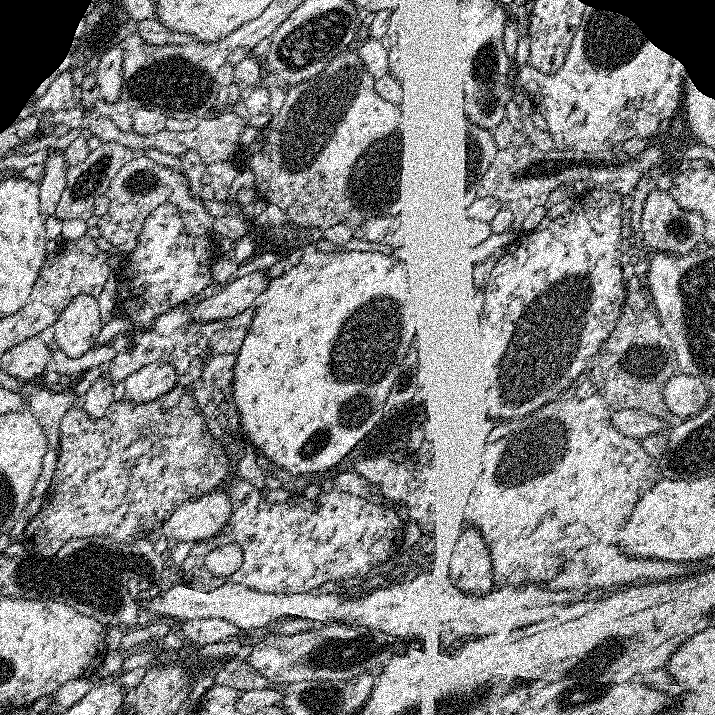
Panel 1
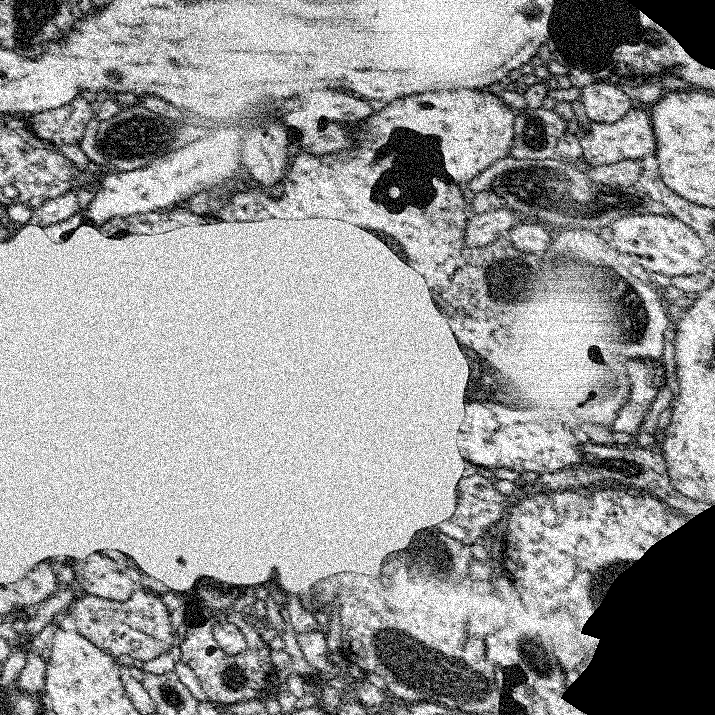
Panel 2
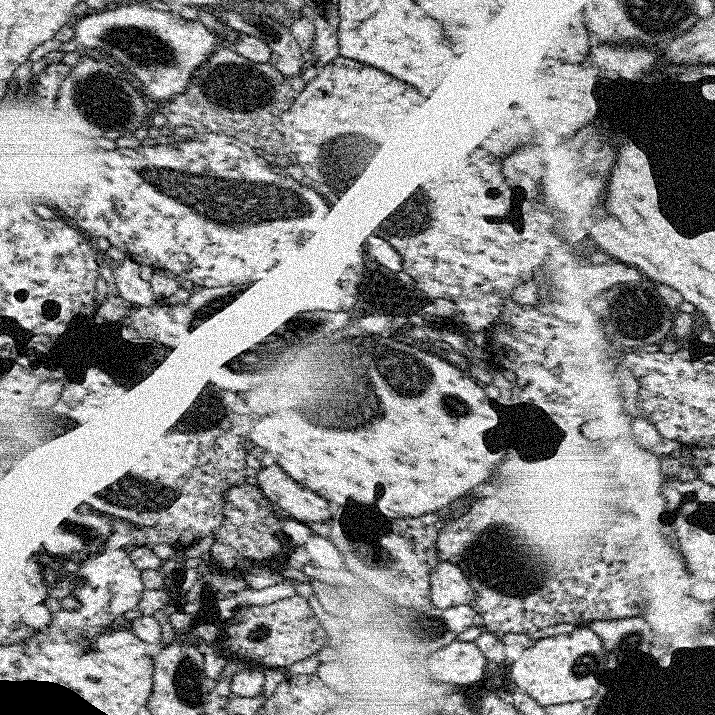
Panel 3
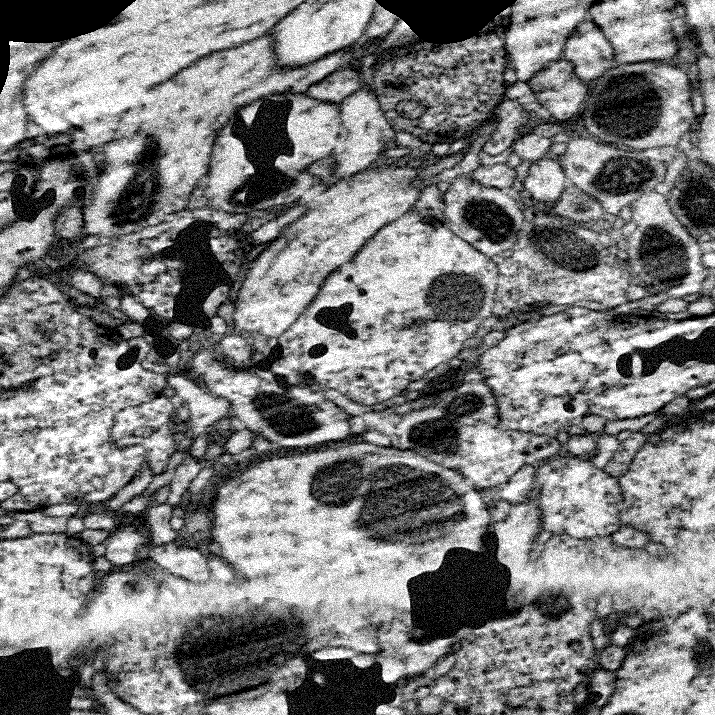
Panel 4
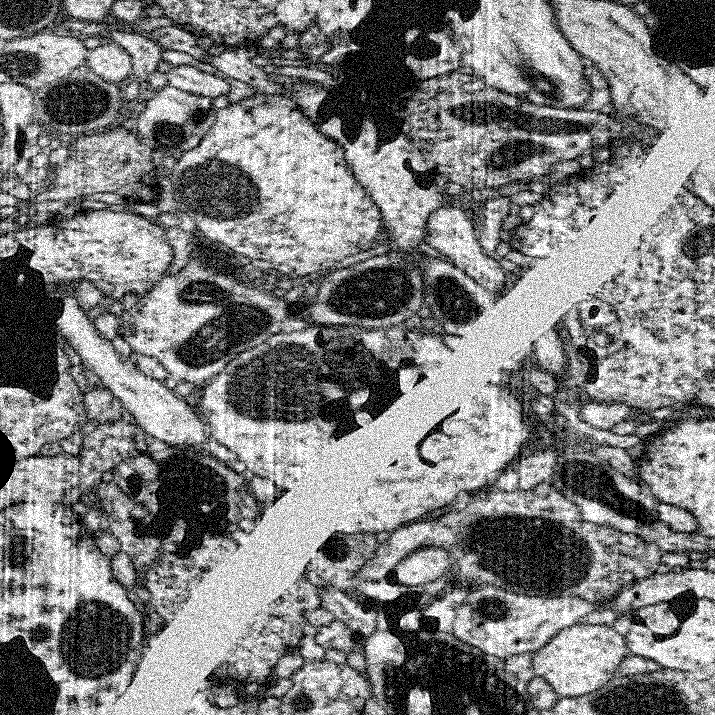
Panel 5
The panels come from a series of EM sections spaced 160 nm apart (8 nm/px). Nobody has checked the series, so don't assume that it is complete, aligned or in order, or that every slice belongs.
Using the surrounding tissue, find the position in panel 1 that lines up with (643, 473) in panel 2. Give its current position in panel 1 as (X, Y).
(676, 133)

